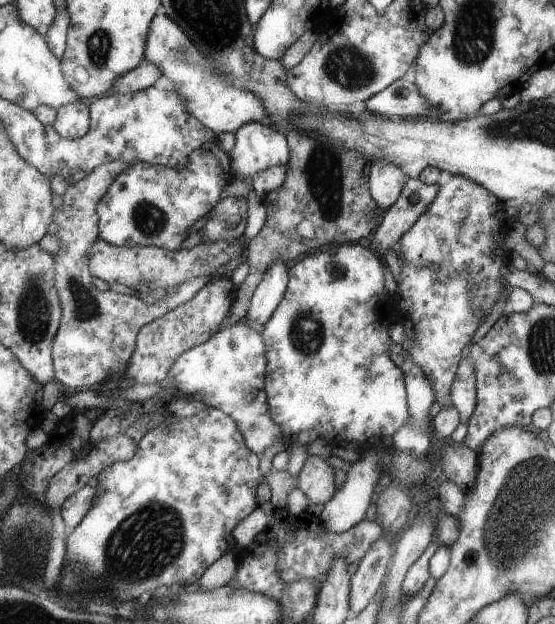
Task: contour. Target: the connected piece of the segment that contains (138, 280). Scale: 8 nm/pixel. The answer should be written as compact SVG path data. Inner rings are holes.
M98 238L90 251L90 270L93 278L109 283L110 291L125 296L137 296L144 303L153 304L167 297L169 290L190 278L210 278L221 265L246 253L247 240L240 238L217 242L200 242L191 249L170 251L158 246L115 246Z

